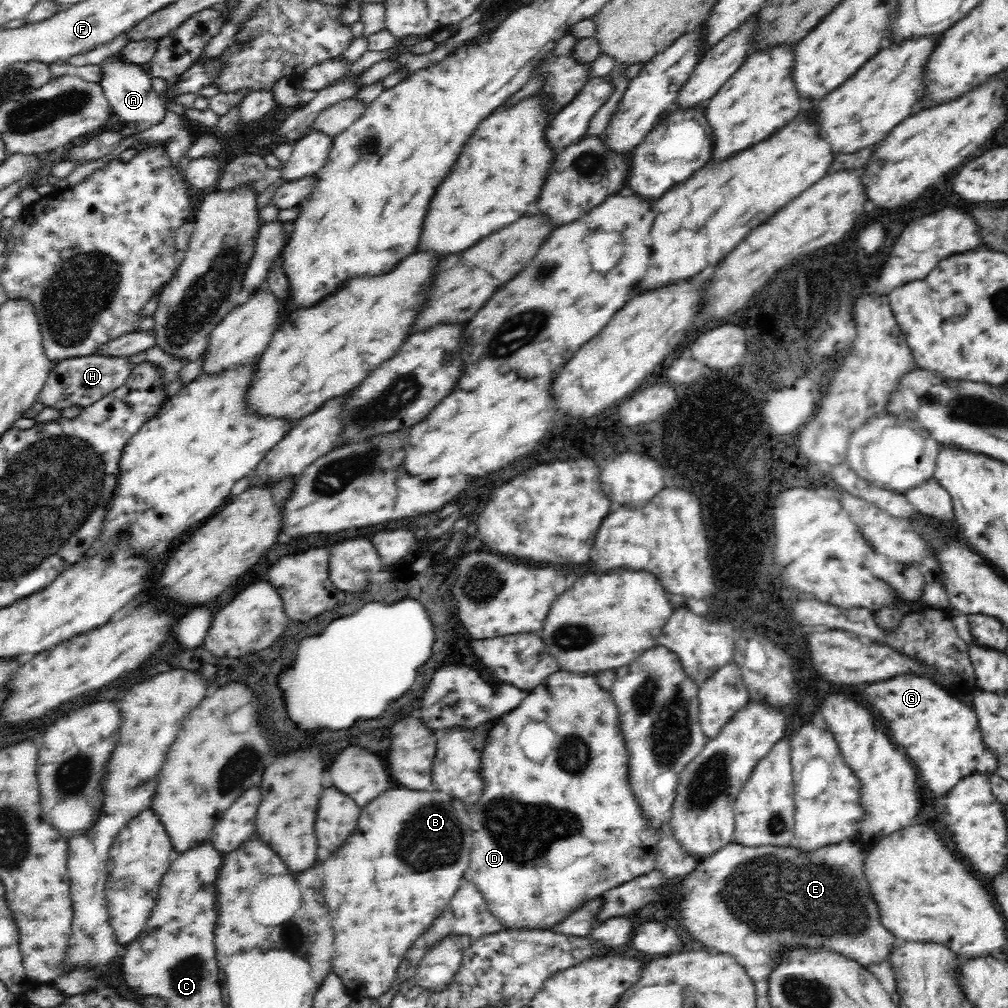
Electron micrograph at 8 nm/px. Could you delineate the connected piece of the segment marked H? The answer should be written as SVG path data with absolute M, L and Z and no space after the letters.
M98 354L61 360L56 362L54 370L50 372L42 392L38 394L37 402L57 410L72 405L80 405L84 408L122 386L130 376L132 369L129 356Z

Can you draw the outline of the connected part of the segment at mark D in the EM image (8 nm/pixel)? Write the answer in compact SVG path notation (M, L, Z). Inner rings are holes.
M570 670L551 674L545 684L533 689L529 694L530 696L526 696L516 710L512 710L510 714L504 714L502 718L498 718L493 723L494 730L490 730L482 758L482 772L484 772L486 779L486 790L478 802L480 806L476 806L476 812L470 814L472 816L471 825L474 826L474 850L471 850L467 877L476 885L478 893L482 895L482 899L486 903L489 914L502 928L550 928L550 926L558 926L560 922L572 916L576 910L580 910L588 902L600 898L612 888L626 884L637 876L650 872L654 868L660 852L658 842L660 842L661 835L658 830L654 829L650 819L646 817L641 803L634 795L633 783L630 782L629 749L626 747L626 739L622 733L620 709L614 701L613 694L600 686L595 674L570 672ZM538 721L540 724L544 722L555 734L551 744L552 750L542 760L534 760L534 744L532 746L528 744L530 736L532 736L530 732L534 730L534 728L528 728L528 724L532 726L532 724L538 724ZM524 886L532 886L534 888L532 894Z

